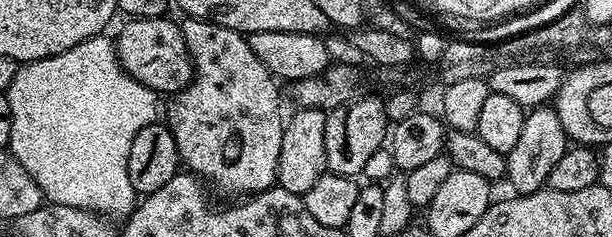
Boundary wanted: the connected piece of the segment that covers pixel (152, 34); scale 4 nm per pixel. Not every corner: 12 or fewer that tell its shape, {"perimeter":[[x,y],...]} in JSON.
{"perimeter":[[136,17],[116,36],[124,72],[159,95],[194,79],[181,24]]}

